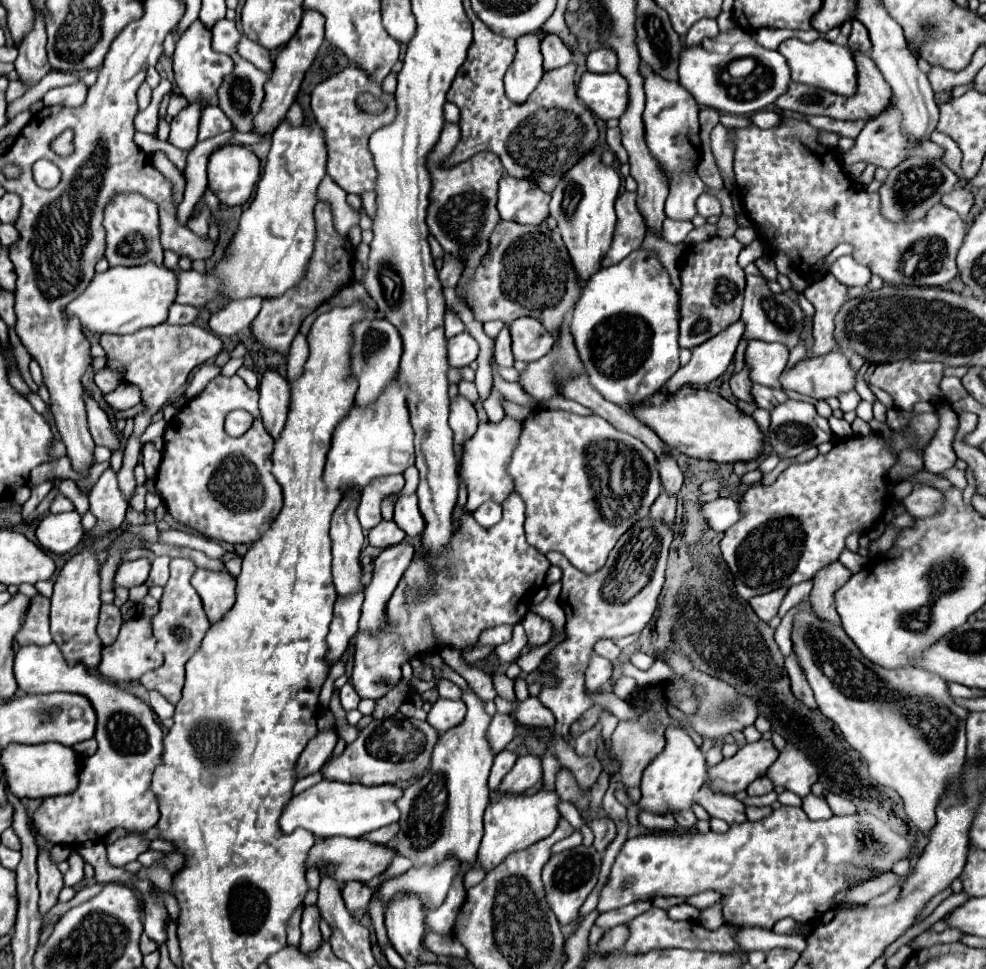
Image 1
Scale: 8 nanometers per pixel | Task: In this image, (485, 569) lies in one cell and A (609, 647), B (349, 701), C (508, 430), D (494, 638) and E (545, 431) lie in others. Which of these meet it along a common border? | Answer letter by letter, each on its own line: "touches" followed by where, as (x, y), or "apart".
A: apart
B: touches (355, 690)
C: touches (507, 496)
D: touches (488, 628)
E: touches (524, 523)

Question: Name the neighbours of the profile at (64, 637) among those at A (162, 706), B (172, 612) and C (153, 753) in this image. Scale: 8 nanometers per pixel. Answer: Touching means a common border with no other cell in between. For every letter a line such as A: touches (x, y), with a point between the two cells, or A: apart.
A: apart
B: apart
C: touches (68, 661)

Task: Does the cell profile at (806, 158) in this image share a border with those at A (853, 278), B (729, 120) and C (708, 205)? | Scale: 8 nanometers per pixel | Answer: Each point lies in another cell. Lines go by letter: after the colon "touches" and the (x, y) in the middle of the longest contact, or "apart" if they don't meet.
A: touches (862, 264)
B: touches (744, 127)
C: apart

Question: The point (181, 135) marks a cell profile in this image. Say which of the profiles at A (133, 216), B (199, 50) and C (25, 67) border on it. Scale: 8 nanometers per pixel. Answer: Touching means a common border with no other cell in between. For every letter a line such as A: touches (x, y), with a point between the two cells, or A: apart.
A: apart
B: touches (198, 102)
C: apart

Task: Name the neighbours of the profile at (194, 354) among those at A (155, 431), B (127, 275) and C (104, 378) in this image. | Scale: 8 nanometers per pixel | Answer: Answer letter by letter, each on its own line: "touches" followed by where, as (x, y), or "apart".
A: touches (142, 433)
B: touches (133, 332)
C: touches (115, 370)

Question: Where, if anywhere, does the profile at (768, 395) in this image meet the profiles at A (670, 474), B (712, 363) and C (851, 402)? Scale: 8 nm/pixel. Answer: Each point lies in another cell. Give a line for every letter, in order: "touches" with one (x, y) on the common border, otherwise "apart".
A: apart
B: apart
C: apart

